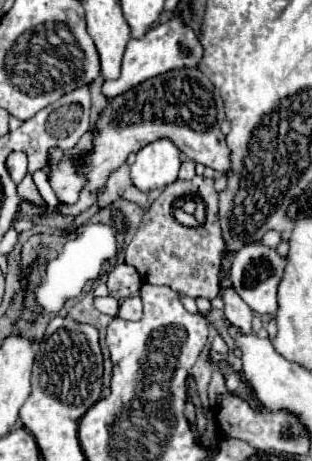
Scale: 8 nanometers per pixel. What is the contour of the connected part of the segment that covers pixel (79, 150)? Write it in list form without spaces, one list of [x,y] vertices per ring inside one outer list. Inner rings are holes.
[[[88,130],[72,150],[50,148],[48,166],[50,166],[50,186],[56,192],[62,204],[74,204],[86,184],[86,176],[78,172],[78,164],[92,150],[92,132]]]

